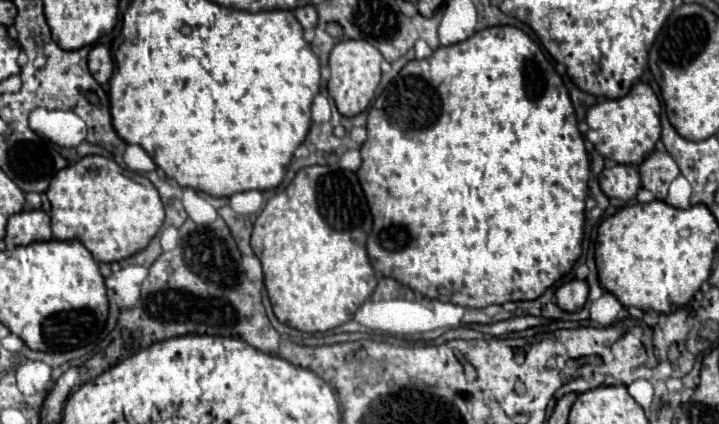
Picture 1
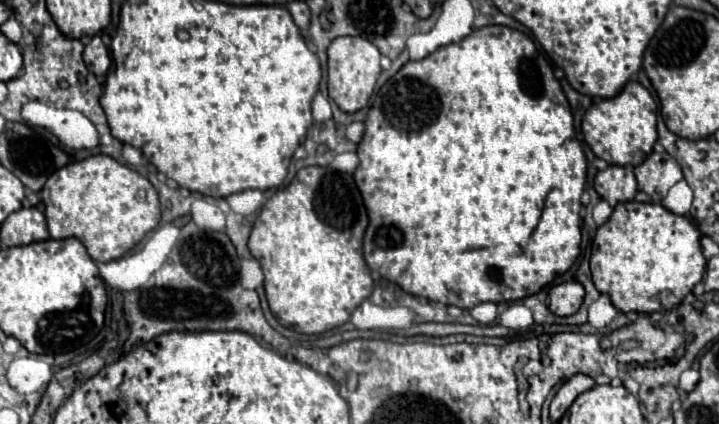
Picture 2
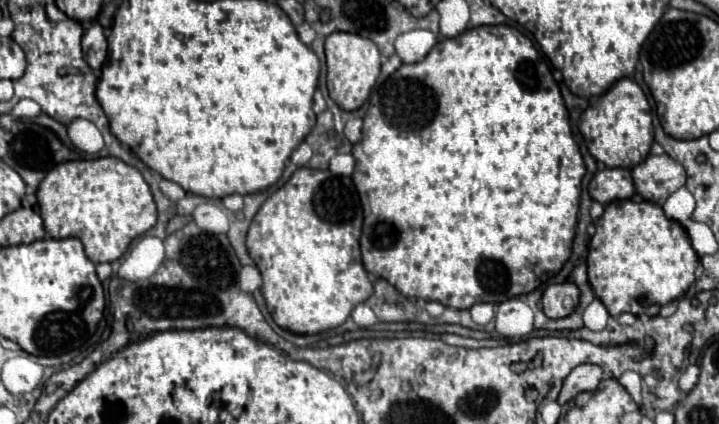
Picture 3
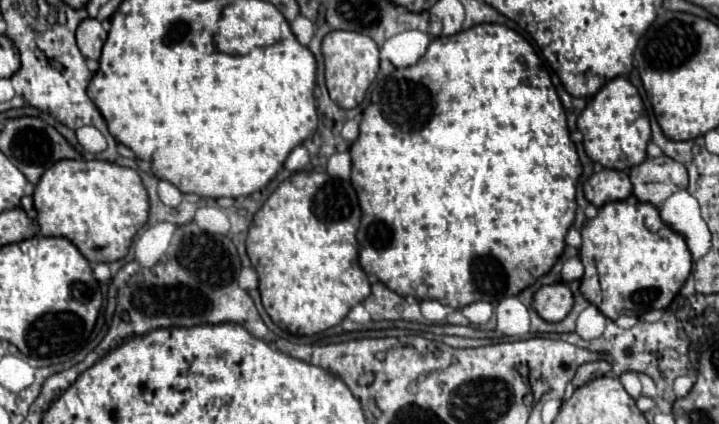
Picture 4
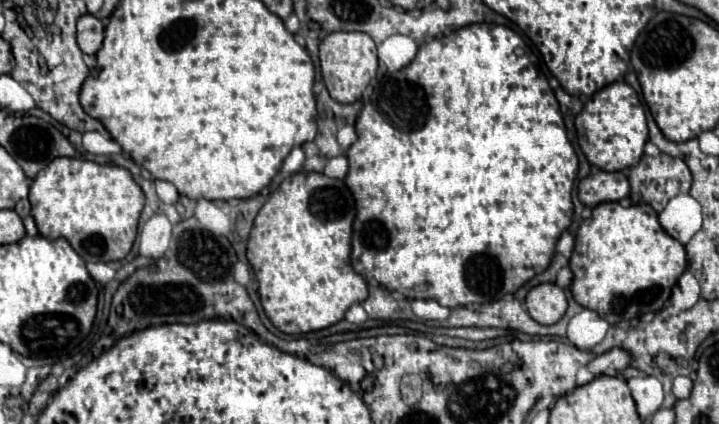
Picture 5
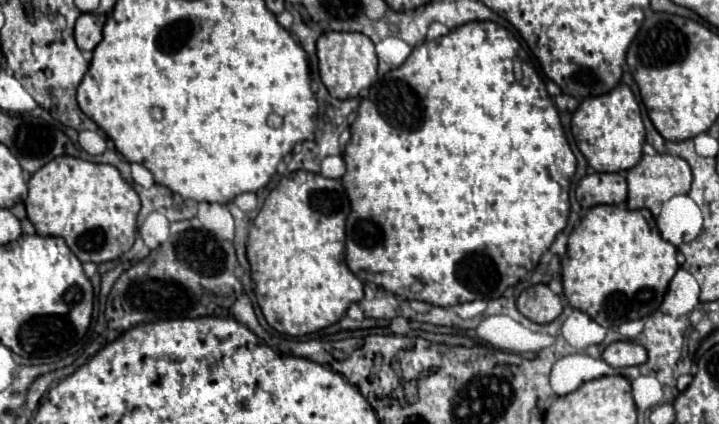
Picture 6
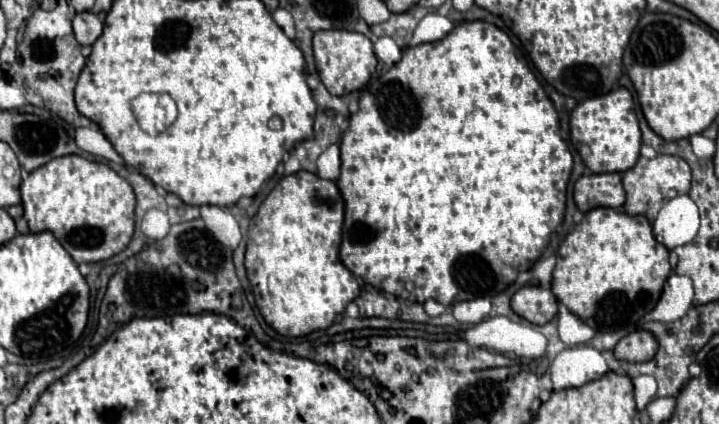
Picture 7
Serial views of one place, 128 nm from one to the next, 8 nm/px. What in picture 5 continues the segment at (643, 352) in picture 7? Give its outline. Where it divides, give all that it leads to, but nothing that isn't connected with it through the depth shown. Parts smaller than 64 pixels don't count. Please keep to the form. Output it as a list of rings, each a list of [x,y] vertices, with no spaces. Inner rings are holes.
[[[612,348],[600,356],[596,356],[590,364],[588,364],[588,370],[594,372],[594,374],[602,374],[604,370],[608,368],[614,368],[618,372],[622,372],[624,368],[628,368],[632,362],[632,356],[628,350],[624,348]]]

